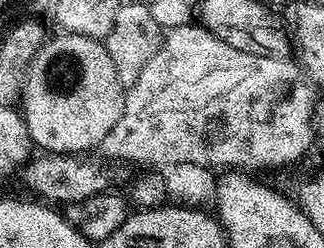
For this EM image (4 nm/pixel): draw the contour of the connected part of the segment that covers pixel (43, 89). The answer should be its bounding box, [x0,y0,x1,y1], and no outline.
[19,31,125,155]

